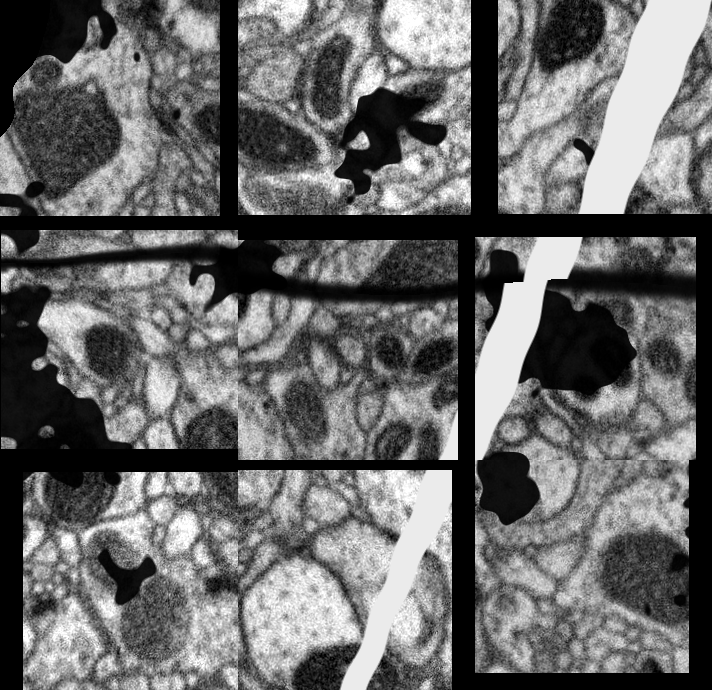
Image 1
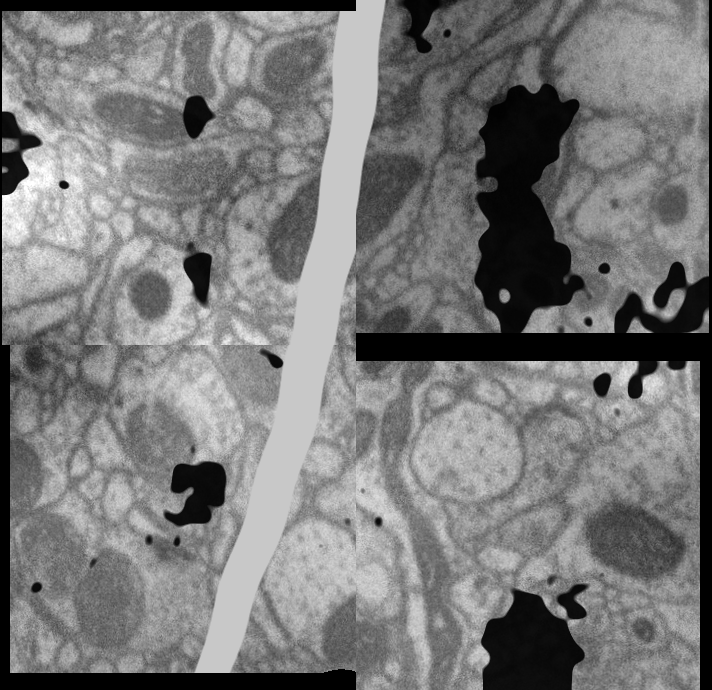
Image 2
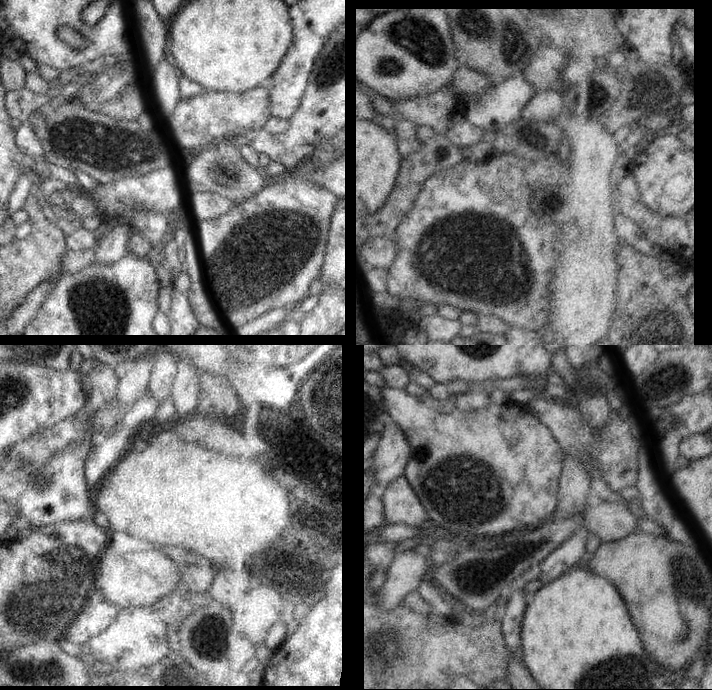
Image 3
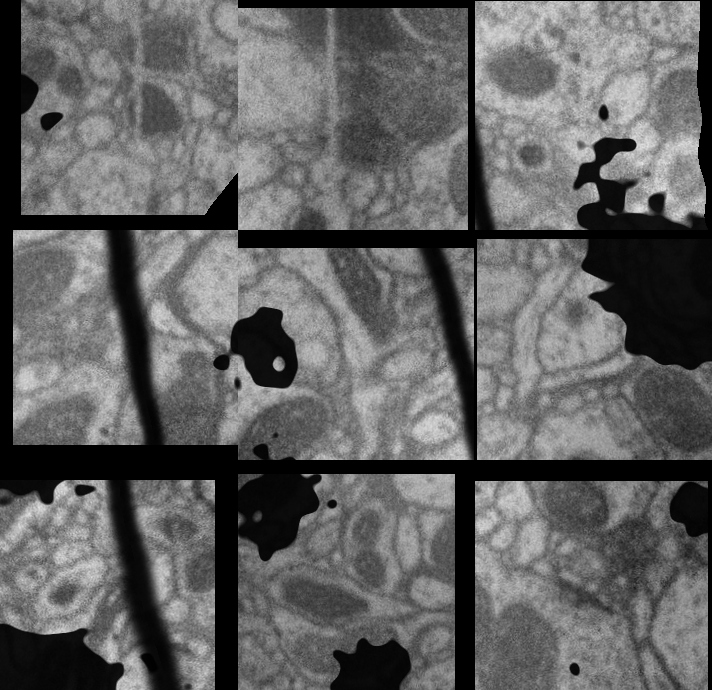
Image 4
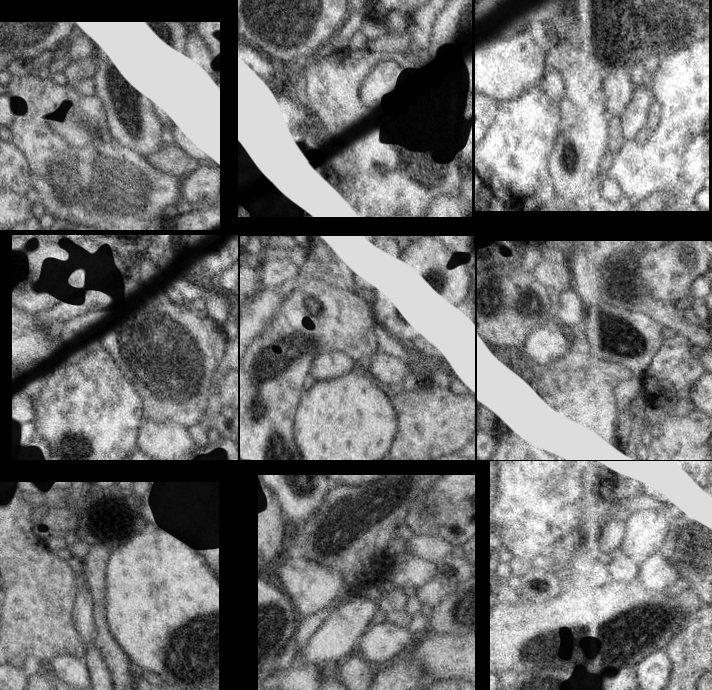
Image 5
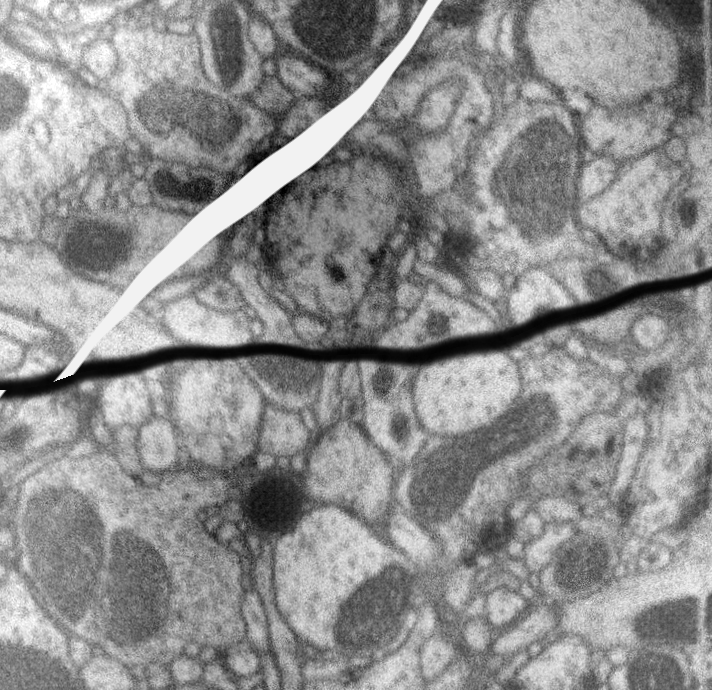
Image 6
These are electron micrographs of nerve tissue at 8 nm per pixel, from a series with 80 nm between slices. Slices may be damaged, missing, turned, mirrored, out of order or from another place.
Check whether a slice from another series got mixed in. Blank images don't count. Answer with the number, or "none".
none

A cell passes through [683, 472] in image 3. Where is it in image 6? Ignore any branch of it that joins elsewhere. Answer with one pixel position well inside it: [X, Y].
[465, 383]

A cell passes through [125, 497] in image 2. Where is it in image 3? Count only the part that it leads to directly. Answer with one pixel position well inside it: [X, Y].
[408, 569]

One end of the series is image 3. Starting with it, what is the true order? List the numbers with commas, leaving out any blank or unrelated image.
3, 1, 2, 4, 5, 6

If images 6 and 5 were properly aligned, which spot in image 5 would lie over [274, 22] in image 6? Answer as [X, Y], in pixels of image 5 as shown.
[211, 46]

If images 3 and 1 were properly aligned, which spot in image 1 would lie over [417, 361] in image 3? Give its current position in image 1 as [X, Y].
[181, 300]

